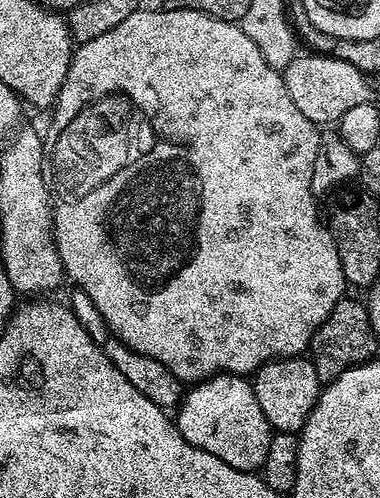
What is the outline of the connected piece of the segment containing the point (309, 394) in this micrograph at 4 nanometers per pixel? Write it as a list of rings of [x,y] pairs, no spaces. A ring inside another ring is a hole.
[[[308,357],[268,359],[259,370],[253,372],[251,382],[255,401],[259,401],[259,409],[263,409],[263,417],[267,417],[277,433],[300,432],[307,417],[311,417],[311,409],[315,409],[323,386],[319,373],[315,373],[312,359]]]

